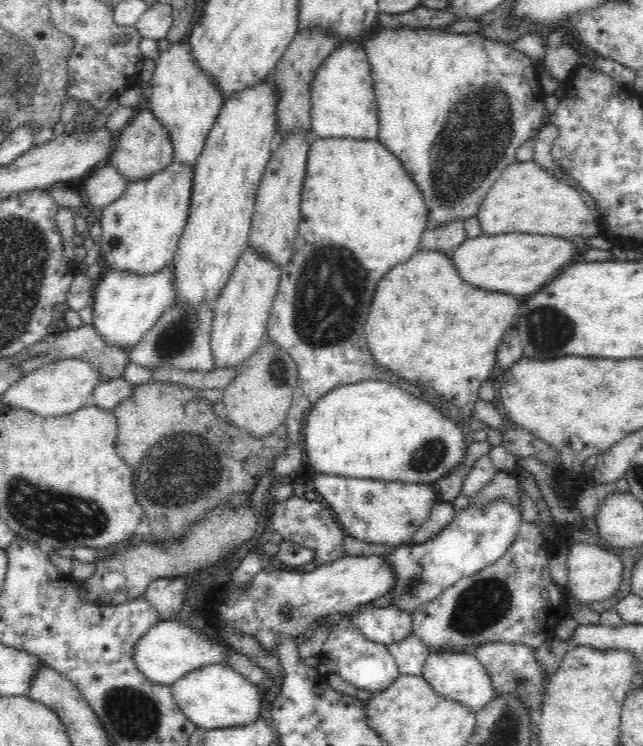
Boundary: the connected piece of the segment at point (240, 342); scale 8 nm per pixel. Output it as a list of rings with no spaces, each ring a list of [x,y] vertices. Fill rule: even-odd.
[[[246,246],[245,251],[238,258],[228,284],[224,286],[222,294],[218,295],[214,300],[214,317],[210,332],[210,352],[212,359],[214,359],[214,368],[212,370],[237,367],[249,356],[252,356],[253,352],[256,352],[265,335],[273,300],[279,288],[280,278],[280,269],[270,259],[264,259],[262,255],[258,255],[256,251],[250,251],[250,247]]]

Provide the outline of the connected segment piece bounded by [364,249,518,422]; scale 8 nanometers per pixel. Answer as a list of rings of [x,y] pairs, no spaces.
[[[428,249],[423,251],[416,251],[407,261],[397,264],[394,268],[391,268],[383,280],[380,280],[376,292],[373,295],[371,302],[371,309],[364,325],[364,334],[370,354],[374,359],[374,362],[382,368],[388,368],[390,372],[394,372],[396,376],[400,376],[402,380],[408,380],[408,382],[422,382],[430,388],[426,388],[426,392],[431,392],[448,400],[451,404],[456,405],[463,414],[464,422],[469,422],[472,414],[472,408],[476,404],[476,401],[480,399],[478,391],[480,385],[486,380],[493,380],[496,374],[497,362],[496,352],[498,352],[498,346],[500,346],[504,333],[510,328],[515,326],[516,312],[518,312],[518,300],[512,295],[499,294],[498,292],[486,292],[479,290],[470,284],[467,284],[456,271],[456,267],[452,265],[449,254],[444,254],[442,251],[434,251],[434,249]]]

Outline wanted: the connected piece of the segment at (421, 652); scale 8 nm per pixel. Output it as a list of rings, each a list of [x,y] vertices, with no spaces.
[[[414,634],[402,642],[387,646],[389,654],[396,662],[399,675],[420,676],[424,664],[432,652]]]

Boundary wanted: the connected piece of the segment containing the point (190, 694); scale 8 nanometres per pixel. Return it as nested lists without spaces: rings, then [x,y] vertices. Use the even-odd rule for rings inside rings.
[[[212,664],[188,672],[170,687],[176,705],[196,727],[208,730],[244,726],[259,716],[262,687],[248,682],[226,664]]]

